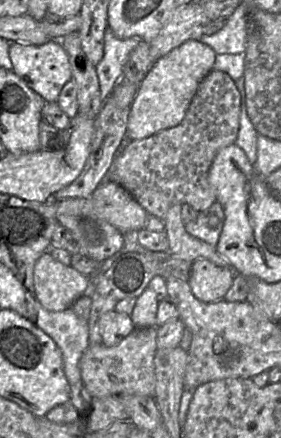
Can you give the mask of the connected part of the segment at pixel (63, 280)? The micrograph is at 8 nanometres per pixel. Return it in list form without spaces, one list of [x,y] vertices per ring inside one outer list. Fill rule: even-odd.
[[[47,251],[34,266],[33,293],[49,311],[60,312],[71,307],[90,290],[90,278],[55,260]]]

